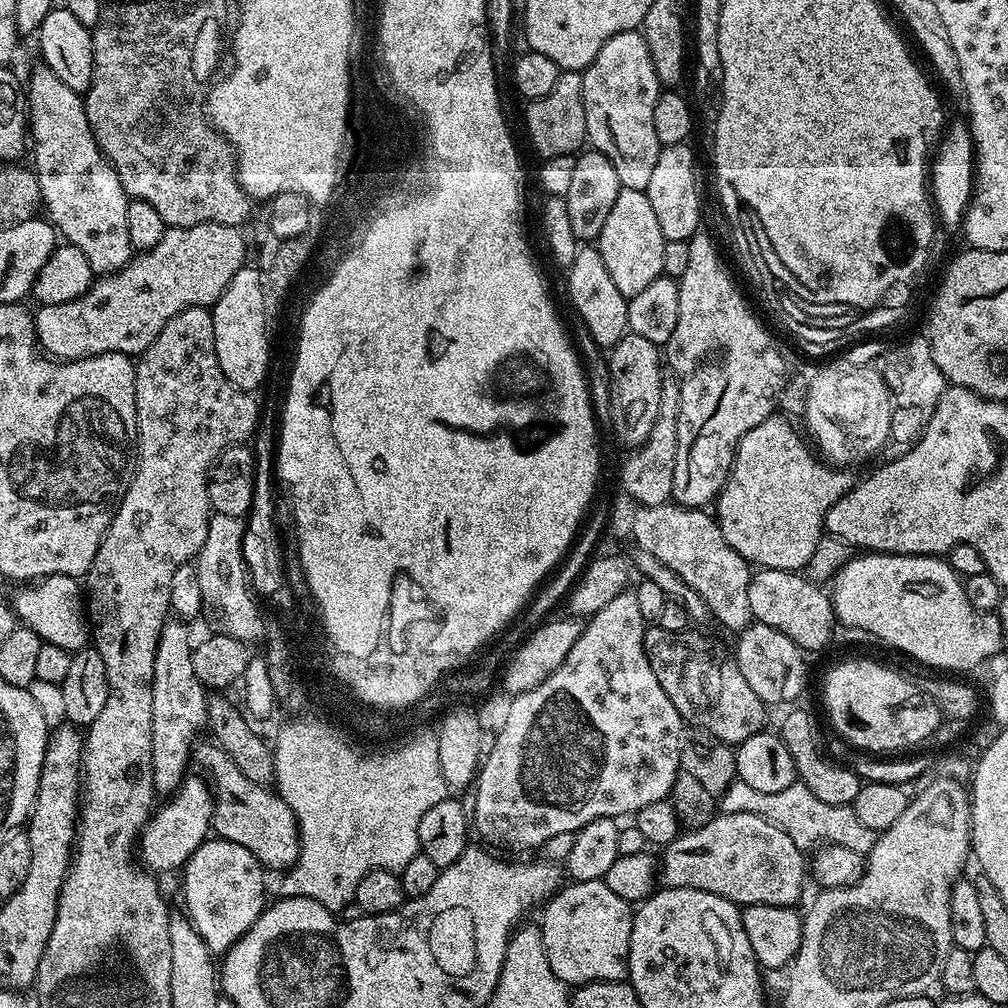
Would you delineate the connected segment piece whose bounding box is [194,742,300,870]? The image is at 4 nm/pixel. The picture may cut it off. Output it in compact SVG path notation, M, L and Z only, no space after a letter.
M215 742L209 744L197 743L194 748L194 760L202 767L208 768L206 773L210 781L213 794L212 802L212 827L211 831L221 840L229 840L237 843L238 846L245 847L258 858L258 862L263 864L265 869L280 868L287 870L300 859L300 827L296 821L294 810L286 806L286 802L271 787L262 786L250 782L245 774L235 765L234 761Z

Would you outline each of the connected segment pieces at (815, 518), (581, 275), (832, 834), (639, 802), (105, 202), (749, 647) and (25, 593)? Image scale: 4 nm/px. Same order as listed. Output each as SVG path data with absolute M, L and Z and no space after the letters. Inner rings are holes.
M780 414L767 416L740 439L728 481L714 501L714 515L722 530L722 538L726 538L726 542L730 542L749 565L787 572L807 569L814 550L825 535L824 519L830 506L834 506L834 502L838 502L838 498L846 495L853 486L854 476L850 473L843 467L825 462L812 448L808 449L803 438L796 433L795 426L783 420Z
M580 246L576 249L574 262L567 265L568 272L568 296L584 323L583 331L594 338L594 342L600 348L611 350L628 331L628 302L629 297L614 286L610 274L606 271L606 262L602 262L602 254L599 247Z
M740 779L732 781L731 786L719 797L720 812L730 814L758 814L766 818L774 826L778 826L801 850L815 849L820 845L836 845L867 854L874 846L877 833L870 831L862 822L858 822L858 814L847 804L830 806L830 802L822 802L822 798L814 798L810 790L799 782L786 786L786 790L778 790L778 794L762 794L762 790L750 790L746 782Z
M625 590L618 594L618 598L612 599L602 610L598 610L585 623L584 633L574 642L570 654L566 654L566 662L546 678L534 690L526 690L511 697L512 705L504 716L504 725L496 736L496 741L487 749L482 760L482 767L475 777L474 789L476 788L476 805L471 805L470 812L474 817L474 828L480 831L484 840L497 844L500 848L534 848L539 849L541 845L556 834L567 832L577 833L582 826L594 822L598 818L621 818L631 817L642 806L650 806L650 802L669 799L672 784L676 780L680 767L680 740L686 734L685 717L680 715L679 710L666 698L666 690L658 686L658 678L654 678L654 670L648 661L648 655L644 649L644 630L646 622L642 618L642 609L638 607L638 598L635 591Z
M38 64L31 76L30 86L26 88L26 104L29 113L30 138L34 140L33 169L39 182L40 197L46 218L57 233L69 244L83 251L91 264L93 273L111 275L124 268L134 254L129 242L126 223L126 210L129 197L122 190L117 172L101 154L94 142L93 132L86 118L83 97L66 86L64 82L45 64Z
M755 622L749 624L748 627L745 628L743 632L739 633L739 635L737 635L735 637L735 640L736 640L736 656L734 655L735 666L738 669L738 671L742 674L742 678L746 678L747 684L750 685L750 690L754 690L754 694L758 694L758 698L762 698L762 702L764 703L764 705L765 706L773 706L772 704L788 704L788 703L789 703L788 705L791 705L793 702L796 702L796 701L791 702L791 700L798 699L799 696L803 694L804 687L806 687L808 684L808 664L806 661L804 661L804 659L806 659L806 653L805 653L804 649L799 648L798 645L796 645L796 643L794 643L790 638L786 638L786 634L782 634L778 630L774 630L774 626L766 626L765 624L757 624Z
M50 575L25 585L12 601L12 608L15 615L23 622L25 627L35 630L41 640L45 643L62 647L71 652L77 652L84 647L90 640L90 624L82 597L82 590L77 586L79 584L75 577L66 575Z

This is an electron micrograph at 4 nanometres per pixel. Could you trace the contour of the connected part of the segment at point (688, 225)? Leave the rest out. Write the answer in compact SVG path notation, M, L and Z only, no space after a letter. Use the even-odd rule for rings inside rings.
M687 143L661 147L646 189L665 241L691 240L700 228L700 188L696 185L696 156Z

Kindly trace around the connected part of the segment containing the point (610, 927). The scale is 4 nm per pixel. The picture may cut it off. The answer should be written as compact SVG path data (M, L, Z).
M604 880L569 883L561 887L543 908L544 924L541 923L539 929L544 939L546 958L551 970L564 984L579 986L596 980L620 982L627 977L634 908L614 894Z

